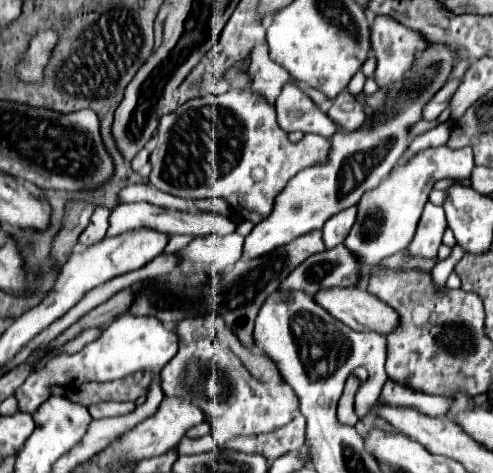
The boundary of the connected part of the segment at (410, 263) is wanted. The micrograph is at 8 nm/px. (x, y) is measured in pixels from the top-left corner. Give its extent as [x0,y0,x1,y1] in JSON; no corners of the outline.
[380,251,436,271]

